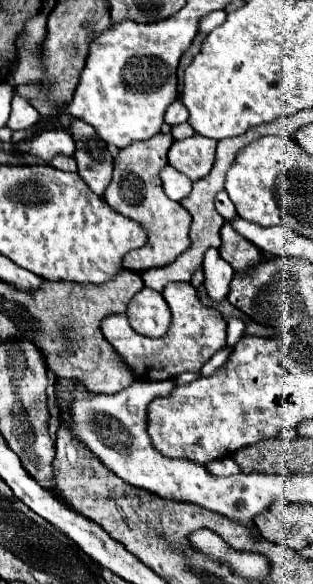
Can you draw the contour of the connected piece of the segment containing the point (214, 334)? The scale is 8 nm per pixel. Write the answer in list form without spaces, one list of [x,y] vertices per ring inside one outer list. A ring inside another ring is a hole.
[[[177,281],[177,283],[165,285],[163,297],[173,315],[171,327],[163,337],[149,339],[145,335],[135,333],[123,313],[107,317],[103,321],[103,331],[105,331],[107,341],[113,345],[119,359],[131,369],[131,373],[137,381],[175,379],[177,375],[181,375],[185,371],[199,373],[201,367],[205,365],[205,361],[217,349],[221,349],[221,345],[225,345],[225,339],[227,339],[227,335],[225,335],[227,323],[225,323],[223,315],[215,307],[203,305],[199,299],[199,291],[189,281]]]

